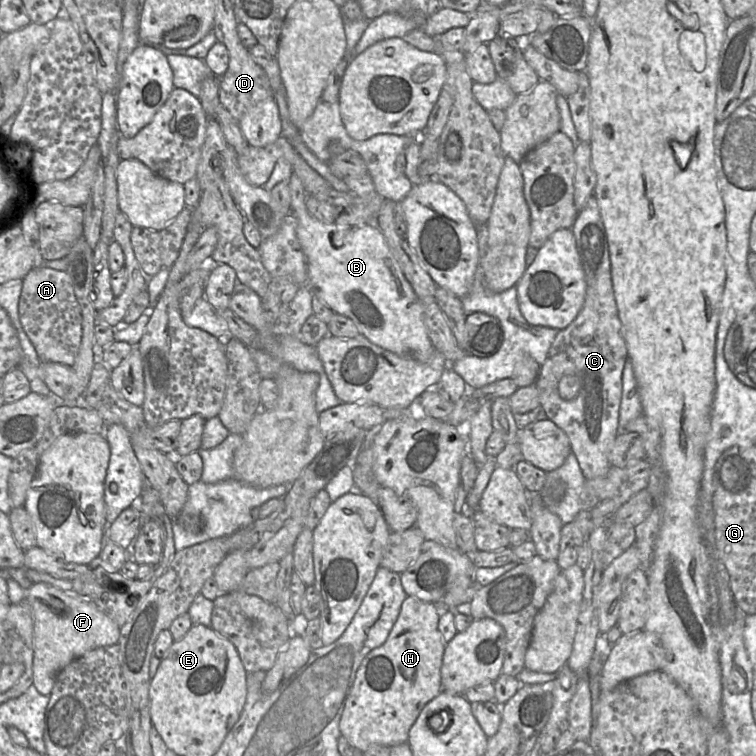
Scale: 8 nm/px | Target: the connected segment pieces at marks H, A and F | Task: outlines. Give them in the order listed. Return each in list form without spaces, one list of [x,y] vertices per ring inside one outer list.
[[[407,596],[385,643],[363,659],[339,721],[340,734],[357,753],[373,745],[392,748],[407,743],[409,731],[424,706],[442,692],[441,666],[446,642],[438,630],[441,614],[438,605]]]
[[[33,267],[22,279],[18,314],[41,362],[73,365],[82,339],[82,316],[70,277],[65,271]]]
[[[33,583],[26,590],[33,613],[33,686],[44,696],[49,696],[57,674],[73,660],[93,649],[116,644],[120,628],[87,597],[77,598],[46,583]]]

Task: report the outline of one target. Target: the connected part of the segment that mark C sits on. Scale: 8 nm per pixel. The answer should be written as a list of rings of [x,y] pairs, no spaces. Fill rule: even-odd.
[[[592,196],[585,208],[578,212],[571,227],[575,238],[576,250],[580,258],[586,282],[584,305],[576,319],[556,335],[544,365],[536,381],[539,402],[548,420],[559,427],[568,437],[571,451],[576,456],[581,471],[587,480],[606,475],[611,468],[609,452],[618,436],[620,404],[622,398],[622,374],[628,358],[628,350],[622,333],[622,323],[614,297],[611,279],[611,262],[607,235],[595,196]],[[575,375],[580,379],[580,389],[572,400],[564,400],[558,392],[559,381],[564,376]]]

